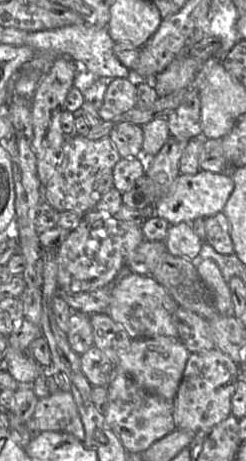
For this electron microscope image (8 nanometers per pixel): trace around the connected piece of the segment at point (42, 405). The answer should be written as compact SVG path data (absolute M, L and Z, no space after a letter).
M59 390L47 398L39 399L33 419L41 432L68 433L84 441L84 427L71 392Z

